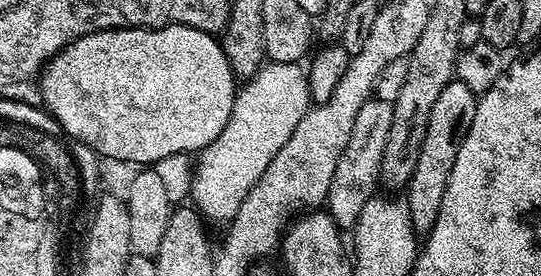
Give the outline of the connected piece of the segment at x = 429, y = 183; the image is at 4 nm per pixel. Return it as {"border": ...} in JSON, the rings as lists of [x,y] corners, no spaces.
{"border":[[[456,79],[449,81],[439,99],[431,106],[431,119],[427,119],[427,135],[423,135],[423,147],[419,150],[419,163],[415,163],[415,171],[407,186],[406,201],[411,211],[413,230],[419,235],[428,235],[431,227],[435,227],[435,219],[439,219],[439,207],[443,204],[443,191],[447,191],[447,179],[451,179],[451,167],[455,167],[455,155],[459,155],[459,147],[471,131],[471,119],[475,119],[475,107],[478,94],[467,87],[467,83]]]}

